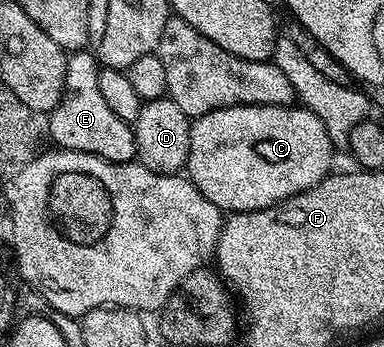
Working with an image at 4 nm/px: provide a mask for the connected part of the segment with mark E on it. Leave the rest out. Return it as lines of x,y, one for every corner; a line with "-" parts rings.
90,49
76,50
68,57
63,99
49,114
50,141
52,138
55,141
52,143
61,150
89,152
110,162
134,162
137,155
132,123
121,120
121,116
114,114
101,96
97,80
100,69
101,63

